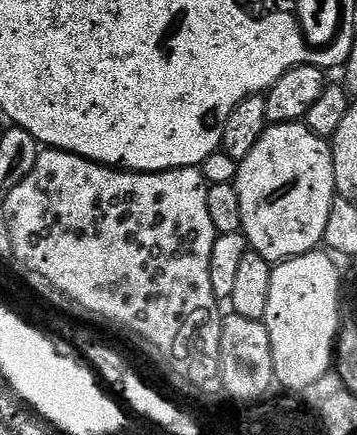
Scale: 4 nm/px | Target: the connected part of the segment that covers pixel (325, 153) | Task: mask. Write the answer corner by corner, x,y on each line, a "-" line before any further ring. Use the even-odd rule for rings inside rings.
299,121
269,125
259,143
251,147
251,155
239,162
235,184
243,210
241,232
249,240
252,252
263,255
270,263
280,263
314,252
324,242
327,219
331,219
331,207
338,196
333,151
330,142
312,133
308,125

